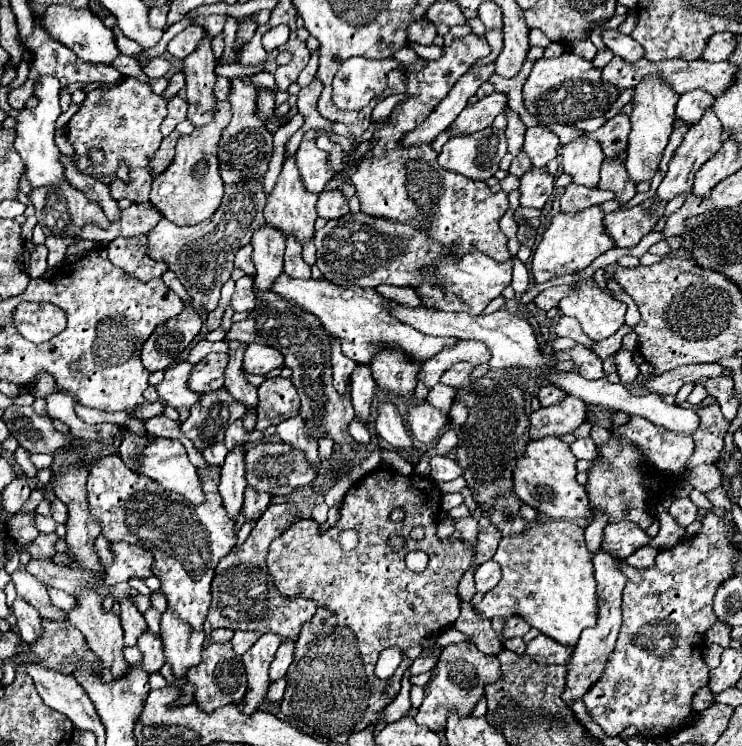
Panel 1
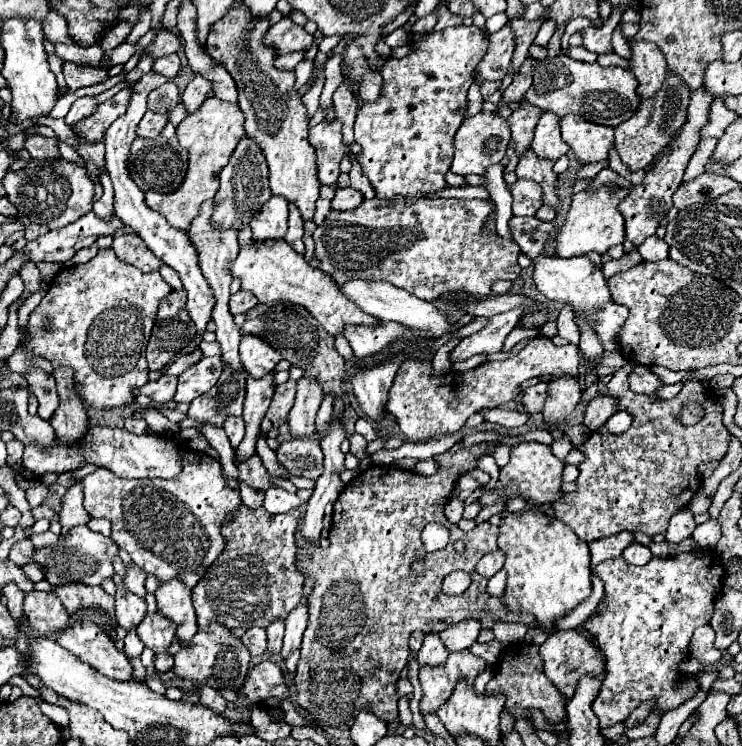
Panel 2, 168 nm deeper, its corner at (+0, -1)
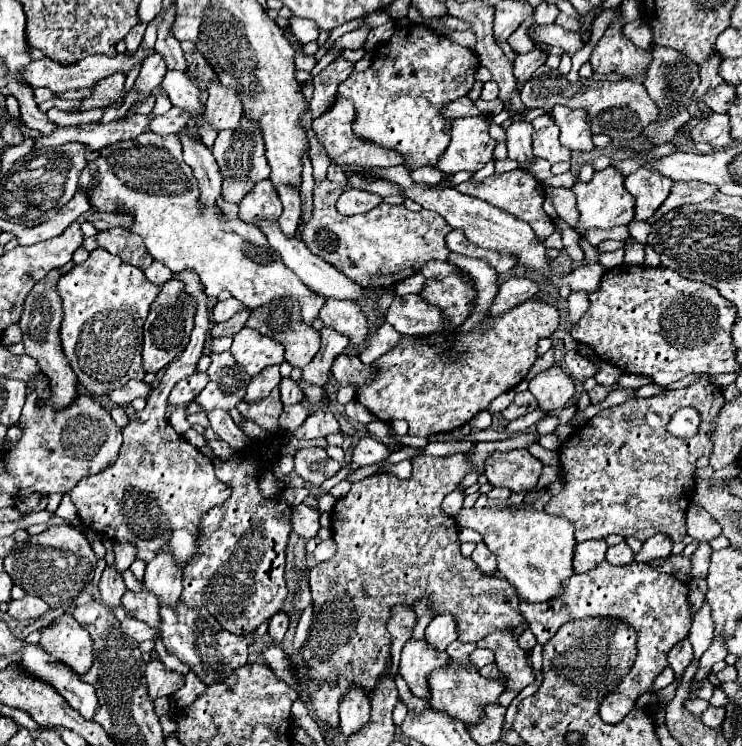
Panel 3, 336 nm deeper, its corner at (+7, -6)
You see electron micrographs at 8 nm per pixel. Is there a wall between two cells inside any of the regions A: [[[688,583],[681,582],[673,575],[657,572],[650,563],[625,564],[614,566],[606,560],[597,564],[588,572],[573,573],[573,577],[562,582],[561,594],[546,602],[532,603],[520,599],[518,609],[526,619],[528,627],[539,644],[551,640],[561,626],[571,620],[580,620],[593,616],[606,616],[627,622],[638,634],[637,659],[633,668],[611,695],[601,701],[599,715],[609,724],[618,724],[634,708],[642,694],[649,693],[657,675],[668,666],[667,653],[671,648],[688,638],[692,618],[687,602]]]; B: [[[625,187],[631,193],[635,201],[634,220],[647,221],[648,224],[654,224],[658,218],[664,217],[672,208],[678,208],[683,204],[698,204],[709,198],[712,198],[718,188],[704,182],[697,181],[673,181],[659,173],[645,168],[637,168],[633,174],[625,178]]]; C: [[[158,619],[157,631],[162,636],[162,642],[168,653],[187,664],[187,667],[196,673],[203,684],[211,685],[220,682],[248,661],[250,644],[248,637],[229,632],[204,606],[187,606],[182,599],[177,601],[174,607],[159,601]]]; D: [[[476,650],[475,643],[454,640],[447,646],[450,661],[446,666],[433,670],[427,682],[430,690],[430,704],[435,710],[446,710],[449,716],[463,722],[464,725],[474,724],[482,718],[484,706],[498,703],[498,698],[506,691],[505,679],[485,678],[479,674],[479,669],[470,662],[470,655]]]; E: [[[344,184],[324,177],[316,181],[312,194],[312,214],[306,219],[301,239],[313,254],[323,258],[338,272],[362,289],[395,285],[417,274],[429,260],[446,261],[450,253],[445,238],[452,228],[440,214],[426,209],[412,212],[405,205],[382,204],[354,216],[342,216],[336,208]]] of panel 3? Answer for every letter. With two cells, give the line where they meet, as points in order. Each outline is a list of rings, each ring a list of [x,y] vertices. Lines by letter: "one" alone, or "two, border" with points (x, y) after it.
A: one
B: two, border (674, 181), (666, 198), (647, 220)
C: one
D: one
E: one

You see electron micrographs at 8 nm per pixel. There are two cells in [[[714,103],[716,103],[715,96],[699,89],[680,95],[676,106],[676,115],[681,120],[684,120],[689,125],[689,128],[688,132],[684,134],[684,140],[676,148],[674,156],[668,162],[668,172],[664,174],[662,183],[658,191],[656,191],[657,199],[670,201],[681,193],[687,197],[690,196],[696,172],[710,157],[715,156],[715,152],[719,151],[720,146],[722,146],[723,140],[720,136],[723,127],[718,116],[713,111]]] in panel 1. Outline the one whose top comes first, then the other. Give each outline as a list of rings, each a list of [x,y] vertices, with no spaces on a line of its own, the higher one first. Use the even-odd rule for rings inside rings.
[[[699,89],[692,90],[692,92],[680,95],[676,106],[676,115],[686,124],[694,125],[700,122],[707,110],[713,109],[714,103],[716,103],[716,97],[709,92]]]
[[[713,109],[707,110],[700,122],[689,125],[688,132],[684,134],[684,140],[676,148],[674,156],[668,162],[668,172],[664,174],[662,183],[656,191],[657,199],[670,201],[681,193],[687,197],[690,196],[696,172],[710,157],[715,156],[715,152],[719,151],[720,146],[722,146],[723,140],[720,138],[722,131],[722,124]]]

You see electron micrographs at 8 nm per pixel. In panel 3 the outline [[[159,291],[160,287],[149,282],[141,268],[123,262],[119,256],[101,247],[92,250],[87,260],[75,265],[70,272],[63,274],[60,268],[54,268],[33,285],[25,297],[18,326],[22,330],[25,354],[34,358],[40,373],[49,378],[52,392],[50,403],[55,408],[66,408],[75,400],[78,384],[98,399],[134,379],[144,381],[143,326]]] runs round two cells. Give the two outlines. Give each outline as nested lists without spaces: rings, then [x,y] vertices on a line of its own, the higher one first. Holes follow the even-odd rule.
[[[97,247],[85,262],[75,265],[70,272],[61,275],[57,291],[64,310],[60,328],[63,353],[69,359],[78,383],[85,387],[88,394],[98,399],[134,379],[144,381],[146,373],[142,364],[143,326],[160,287],[149,282],[141,268],[123,262],[119,256]]]
[[[54,268],[27,293],[24,301],[24,310],[18,326],[22,330],[22,341],[25,346],[25,354],[34,358],[40,367],[40,373],[46,374],[51,385],[50,403],[57,409],[69,406],[77,396],[78,378],[73,373],[69,359],[63,353],[60,328],[63,321],[64,310],[62,300],[59,297],[57,286],[61,279],[60,268]]]

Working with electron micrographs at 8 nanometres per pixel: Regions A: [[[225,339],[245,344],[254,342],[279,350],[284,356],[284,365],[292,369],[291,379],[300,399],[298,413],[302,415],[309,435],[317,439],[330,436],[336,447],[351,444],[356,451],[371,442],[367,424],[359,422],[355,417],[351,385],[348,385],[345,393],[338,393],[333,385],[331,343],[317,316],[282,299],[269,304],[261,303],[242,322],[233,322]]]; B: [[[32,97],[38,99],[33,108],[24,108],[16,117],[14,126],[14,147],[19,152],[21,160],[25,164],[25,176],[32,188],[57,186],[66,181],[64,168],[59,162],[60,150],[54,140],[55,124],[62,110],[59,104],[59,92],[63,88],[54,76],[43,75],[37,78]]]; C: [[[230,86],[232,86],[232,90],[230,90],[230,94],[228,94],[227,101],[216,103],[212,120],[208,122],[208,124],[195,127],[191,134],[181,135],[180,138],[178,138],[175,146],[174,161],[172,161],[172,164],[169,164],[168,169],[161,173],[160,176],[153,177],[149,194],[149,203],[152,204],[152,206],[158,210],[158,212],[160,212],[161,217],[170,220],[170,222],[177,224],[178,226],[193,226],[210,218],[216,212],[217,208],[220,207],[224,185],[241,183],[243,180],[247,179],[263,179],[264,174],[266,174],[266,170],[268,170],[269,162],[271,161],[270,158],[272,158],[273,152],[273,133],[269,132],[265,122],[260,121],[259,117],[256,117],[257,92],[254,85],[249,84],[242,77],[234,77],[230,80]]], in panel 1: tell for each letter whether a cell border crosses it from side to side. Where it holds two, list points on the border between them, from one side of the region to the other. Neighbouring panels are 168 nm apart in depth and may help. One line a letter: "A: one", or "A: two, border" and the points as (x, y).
A: two, border (355, 417), (348, 425), (348, 432), (360, 447)
B: one
C: two, border (227, 101), (231, 110), (231, 118), (223, 128), (217, 143), (219, 176), (224, 184)

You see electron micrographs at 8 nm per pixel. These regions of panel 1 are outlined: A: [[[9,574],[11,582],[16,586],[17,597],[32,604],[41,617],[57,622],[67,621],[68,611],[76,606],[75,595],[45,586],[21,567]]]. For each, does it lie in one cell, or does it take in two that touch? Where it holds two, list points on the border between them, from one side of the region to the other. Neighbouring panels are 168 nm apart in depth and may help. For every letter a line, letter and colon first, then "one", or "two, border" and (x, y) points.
A: two, border (47, 587), (49, 599), (66, 613)

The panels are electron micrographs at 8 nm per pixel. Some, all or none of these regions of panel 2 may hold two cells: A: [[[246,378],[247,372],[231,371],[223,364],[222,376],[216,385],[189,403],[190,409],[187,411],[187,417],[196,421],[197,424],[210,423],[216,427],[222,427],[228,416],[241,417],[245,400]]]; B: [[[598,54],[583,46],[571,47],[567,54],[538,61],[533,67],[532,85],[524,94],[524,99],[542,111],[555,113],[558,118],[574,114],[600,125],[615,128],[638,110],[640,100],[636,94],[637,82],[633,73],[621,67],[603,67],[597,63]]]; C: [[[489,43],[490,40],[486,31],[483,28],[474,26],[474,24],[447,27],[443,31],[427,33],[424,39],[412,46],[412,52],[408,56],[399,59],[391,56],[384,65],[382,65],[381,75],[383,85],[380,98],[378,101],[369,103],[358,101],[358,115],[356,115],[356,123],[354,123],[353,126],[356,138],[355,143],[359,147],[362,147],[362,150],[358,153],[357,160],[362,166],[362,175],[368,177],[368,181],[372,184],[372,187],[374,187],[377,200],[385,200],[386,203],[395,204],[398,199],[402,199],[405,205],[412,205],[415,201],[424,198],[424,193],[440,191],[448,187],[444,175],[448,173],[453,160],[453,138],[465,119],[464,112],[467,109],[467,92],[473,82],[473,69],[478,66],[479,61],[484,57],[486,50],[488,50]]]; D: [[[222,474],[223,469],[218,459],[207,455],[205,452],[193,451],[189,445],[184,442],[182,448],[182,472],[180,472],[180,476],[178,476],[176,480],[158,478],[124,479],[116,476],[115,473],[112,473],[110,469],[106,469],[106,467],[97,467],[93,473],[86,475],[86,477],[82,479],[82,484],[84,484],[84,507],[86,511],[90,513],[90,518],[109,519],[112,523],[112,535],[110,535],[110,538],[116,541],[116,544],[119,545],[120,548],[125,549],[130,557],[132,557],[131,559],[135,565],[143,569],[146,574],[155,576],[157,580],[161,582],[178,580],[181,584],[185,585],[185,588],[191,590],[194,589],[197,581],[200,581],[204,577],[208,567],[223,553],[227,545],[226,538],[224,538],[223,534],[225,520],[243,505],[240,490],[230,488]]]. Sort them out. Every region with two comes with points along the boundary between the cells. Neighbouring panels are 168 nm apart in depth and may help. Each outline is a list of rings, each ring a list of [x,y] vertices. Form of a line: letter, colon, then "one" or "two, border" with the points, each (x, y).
A: one
B: two, border (566, 55), (579, 60), (596, 62)
C: one
D: one

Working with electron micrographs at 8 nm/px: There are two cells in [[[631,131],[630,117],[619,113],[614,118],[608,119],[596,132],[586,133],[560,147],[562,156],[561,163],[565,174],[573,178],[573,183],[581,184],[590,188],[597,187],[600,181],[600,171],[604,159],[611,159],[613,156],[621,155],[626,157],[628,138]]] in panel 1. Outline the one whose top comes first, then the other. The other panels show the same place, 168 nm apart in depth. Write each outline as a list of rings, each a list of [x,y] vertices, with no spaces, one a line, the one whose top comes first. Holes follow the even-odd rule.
[[[619,113],[614,118],[608,119],[596,132],[593,131],[584,135],[587,138],[598,140],[604,151],[605,159],[611,159],[616,155],[626,157],[630,131],[630,117]]]
[[[580,135],[572,142],[560,147],[560,153],[563,171],[573,178],[573,183],[590,188],[597,187],[605,159],[598,140]]]

